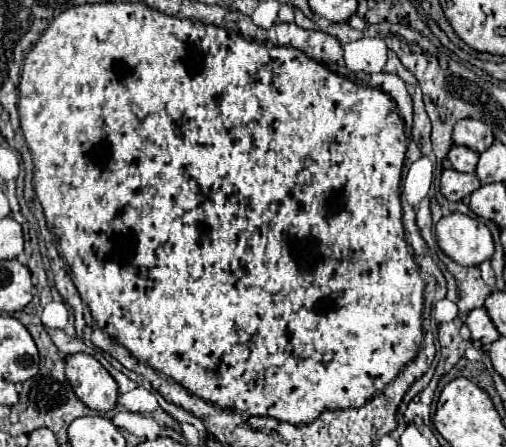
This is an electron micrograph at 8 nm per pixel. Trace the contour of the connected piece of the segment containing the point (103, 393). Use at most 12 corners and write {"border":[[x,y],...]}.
{"border":[[70,355],[66,379],[86,407],[116,407],[118,385],[92,355]]}

